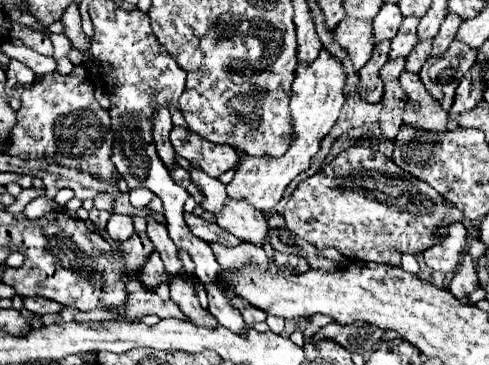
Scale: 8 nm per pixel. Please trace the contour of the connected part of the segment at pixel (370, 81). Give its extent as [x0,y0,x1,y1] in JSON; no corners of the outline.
[359,42,391,102]

